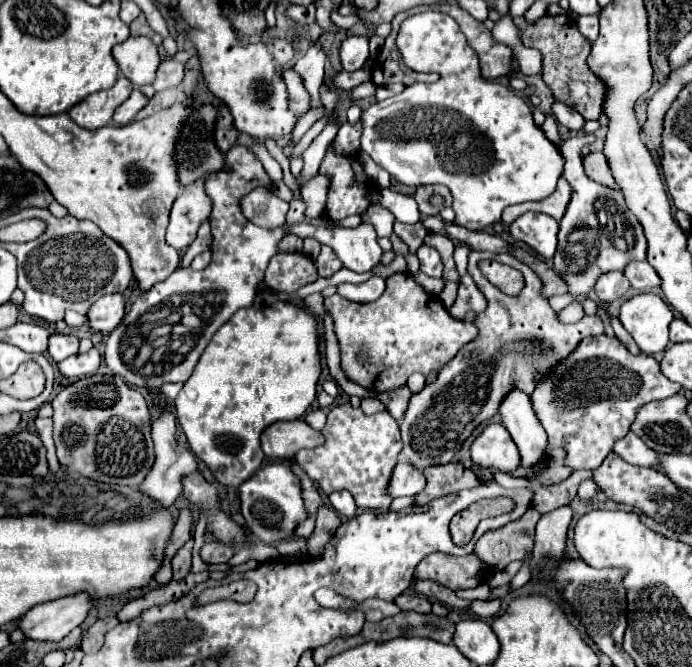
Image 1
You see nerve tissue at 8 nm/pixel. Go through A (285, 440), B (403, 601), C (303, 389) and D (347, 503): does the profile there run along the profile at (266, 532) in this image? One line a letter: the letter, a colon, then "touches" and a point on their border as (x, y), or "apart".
A: touches (277, 460)
B: apart
C: touches (250, 476)
D: apart

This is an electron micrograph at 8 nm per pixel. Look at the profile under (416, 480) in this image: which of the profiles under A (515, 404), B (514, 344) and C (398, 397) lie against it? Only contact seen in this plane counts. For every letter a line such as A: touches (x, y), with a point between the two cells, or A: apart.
A: apart
B: touches (411, 464)
C: apart

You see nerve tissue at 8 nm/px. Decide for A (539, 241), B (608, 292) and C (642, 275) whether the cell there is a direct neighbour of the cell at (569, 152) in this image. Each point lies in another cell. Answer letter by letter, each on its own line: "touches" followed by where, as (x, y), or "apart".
A: touches (556, 241)
B: touches (605, 273)
C: touches (633, 261)

